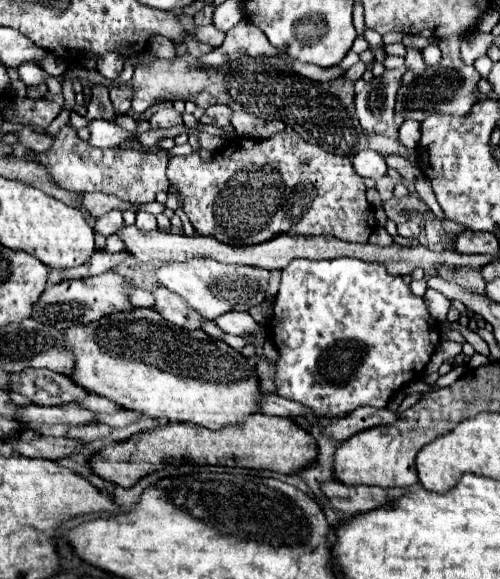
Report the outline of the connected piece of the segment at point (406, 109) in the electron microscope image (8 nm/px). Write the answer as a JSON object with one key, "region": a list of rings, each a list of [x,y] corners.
{"region":[[[448,36],[438,42],[442,50],[442,62],[434,68],[426,68],[426,72],[416,78],[412,84],[402,86],[396,96],[396,114],[402,118],[412,118],[412,120],[426,120],[430,114],[454,114],[454,116],[464,116],[470,112],[472,104],[478,98],[476,82],[480,80],[480,74],[476,68],[462,64],[460,60],[460,36]]]}

